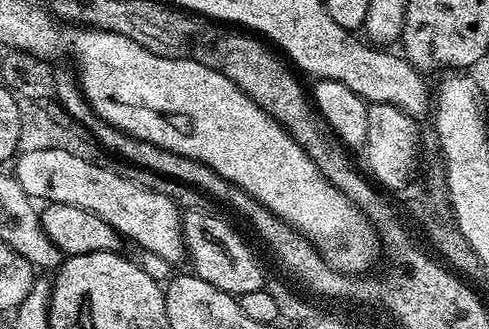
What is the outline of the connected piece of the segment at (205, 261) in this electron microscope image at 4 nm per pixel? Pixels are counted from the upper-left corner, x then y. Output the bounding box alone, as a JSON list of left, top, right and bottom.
[182,212,266,296]

